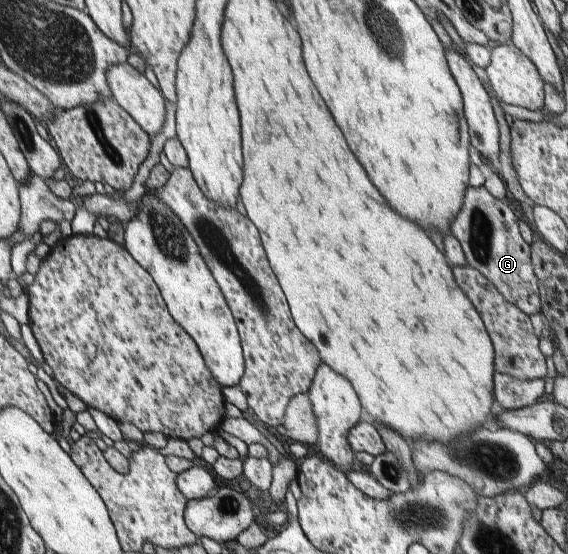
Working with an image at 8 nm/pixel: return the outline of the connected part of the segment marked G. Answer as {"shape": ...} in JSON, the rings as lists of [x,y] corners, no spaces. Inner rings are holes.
{"shape":[[[469,186],[461,211],[450,228],[463,248],[468,265],[488,278],[506,302],[530,316],[540,312],[541,300],[538,279],[531,263],[531,245],[520,235],[518,221],[507,200],[492,196],[485,186]]]}

